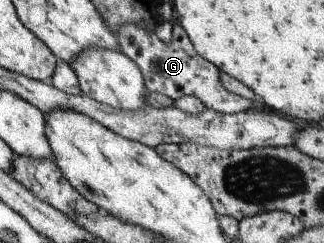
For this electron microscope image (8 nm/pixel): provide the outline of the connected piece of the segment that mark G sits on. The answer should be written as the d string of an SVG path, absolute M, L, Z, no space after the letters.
M178 22L173 24L172 41L167 44L161 41L156 32L148 32L129 24L122 26L116 33L120 51L127 54L141 70L144 84L149 92L159 92L171 99L183 96L197 96L207 108L219 113L234 114L266 107L262 101L251 101L245 97L227 91L220 80L220 72L209 60L195 51L187 32Z

